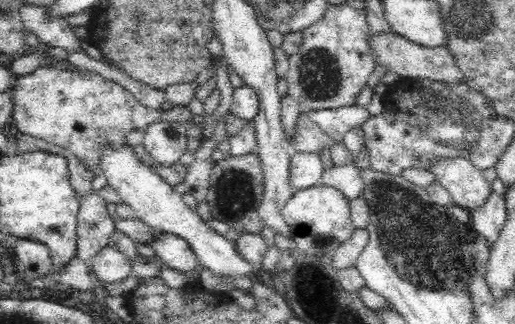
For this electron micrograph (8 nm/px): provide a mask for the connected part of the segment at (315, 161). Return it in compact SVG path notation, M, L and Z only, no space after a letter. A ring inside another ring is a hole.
M292 151L289 163L289 183L293 192L321 184L324 167L320 155Z

